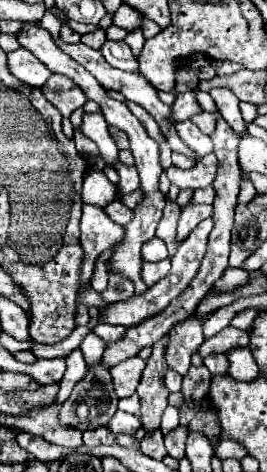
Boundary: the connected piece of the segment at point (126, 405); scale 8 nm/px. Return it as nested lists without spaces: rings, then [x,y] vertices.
[[[134,393],[132,397],[128,397],[128,399],[120,399],[120,403],[118,403],[118,409],[122,409],[122,411],[128,411],[128,413],[132,413],[132,415],[140,415],[140,401],[138,401],[138,395]]]

